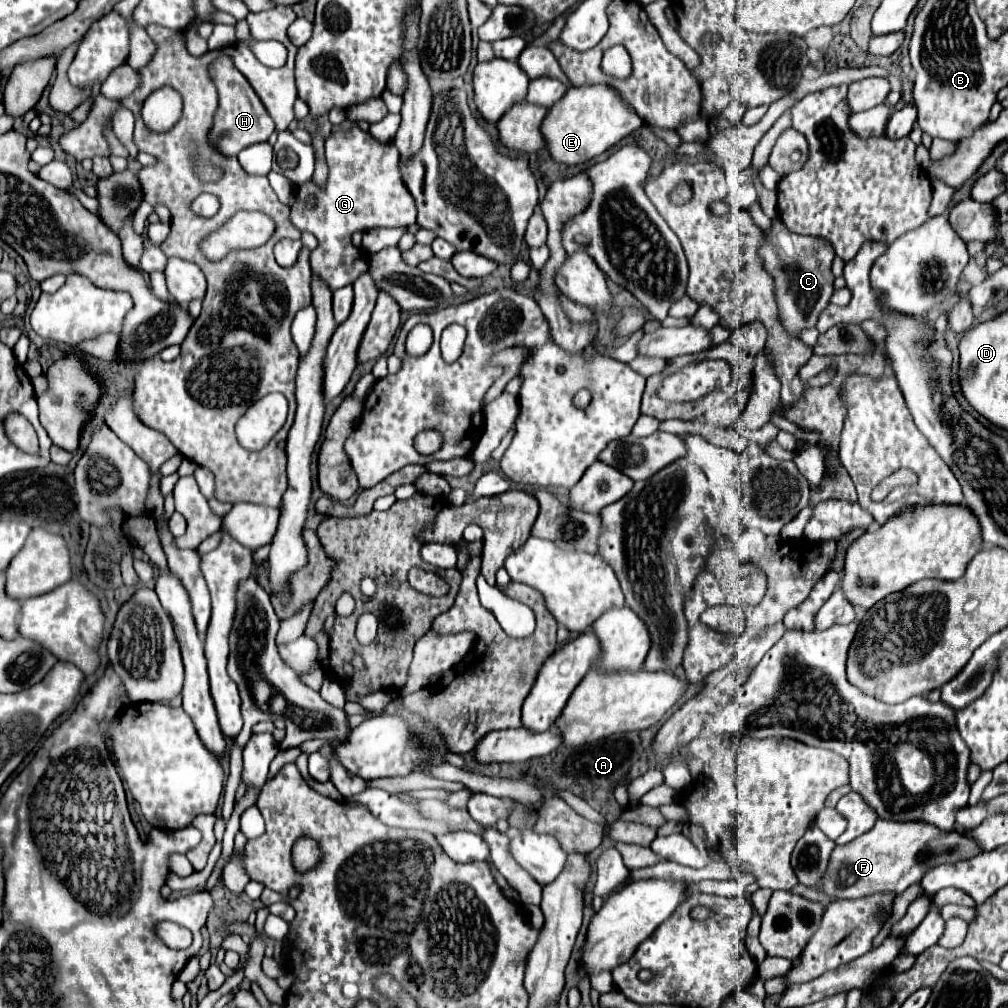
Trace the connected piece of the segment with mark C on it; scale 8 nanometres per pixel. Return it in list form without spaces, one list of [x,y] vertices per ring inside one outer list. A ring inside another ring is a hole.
[[[780,220],[772,222],[772,230],[766,232],[766,240],[760,248],[760,256],[768,266],[768,272],[776,278],[778,298],[780,298],[780,318],[784,328],[796,336],[802,328],[814,328],[820,310],[830,304],[834,294],[834,274],[832,274],[832,246],[814,236],[798,236],[790,232]]]

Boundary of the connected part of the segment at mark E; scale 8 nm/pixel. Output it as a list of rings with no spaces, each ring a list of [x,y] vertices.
[[[578,86],[568,88],[566,94],[556,102],[540,130],[546,138],[546,148],[554,162],[576,166],[582,162],[588,162],[614,144],[618,144],[622,138],[626,138],[630,132],[644,126],[644,120],[608,86]]]

